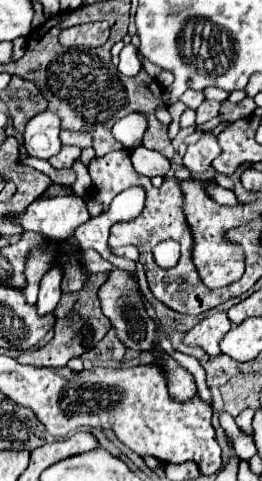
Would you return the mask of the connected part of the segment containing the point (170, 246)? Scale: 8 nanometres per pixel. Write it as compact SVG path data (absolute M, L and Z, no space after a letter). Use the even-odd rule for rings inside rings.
M164 240L152 252L158 252L158 248L160 248L160 268L176 266L176 262L180 258L180 244L176 240Z

